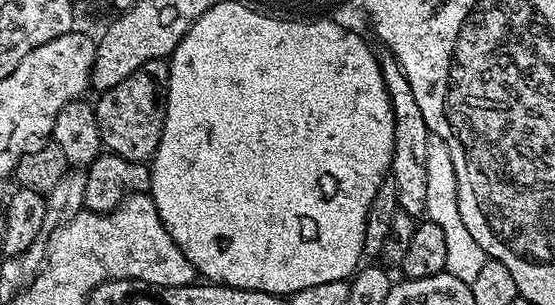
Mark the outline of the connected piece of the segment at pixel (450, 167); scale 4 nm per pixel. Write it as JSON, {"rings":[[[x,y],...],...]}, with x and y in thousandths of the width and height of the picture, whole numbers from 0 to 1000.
{"rings":[[[780,443],[771,456],[769,561],[771,646],[766,708],[778,731],[786,731],[786,744],[793,744],[793,757],[800,757],[807,823],[804,892],[845,938],[850,915],[858,915],[859,895],[872,879],[872,862],[879,846],[872,810],[865,810],[865,797],[858,797],[858,784],[850,784],[843,744],[836,744],[836,715],[829,705],[825,590],[822,587],[822,548],[814,534],[814,495],[807,495],[807,469],[800,469],[800,456]]]}

